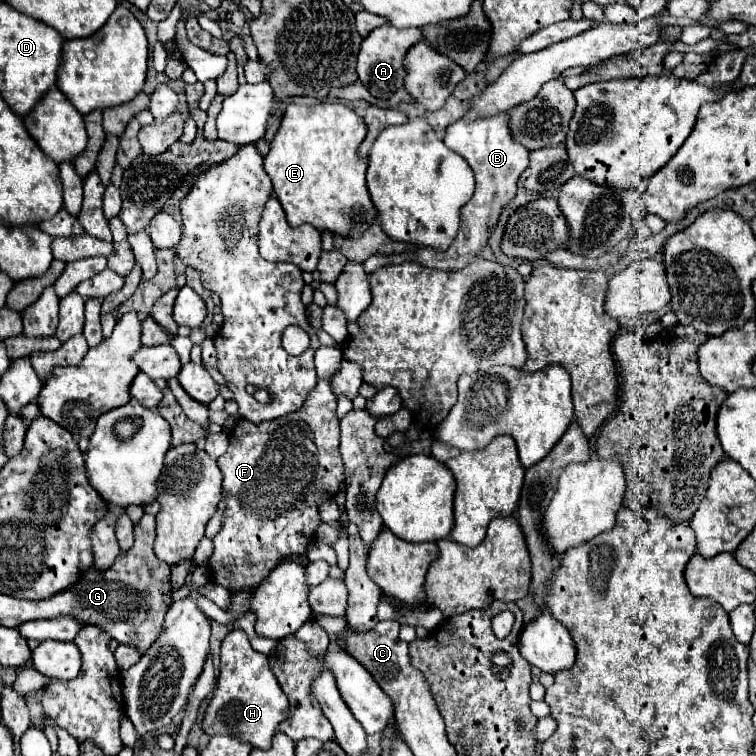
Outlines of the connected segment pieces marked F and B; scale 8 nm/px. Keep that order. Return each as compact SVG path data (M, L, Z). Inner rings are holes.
M324 378L316 382L316 388L308 394L308 400L300 410L266 424L254 424L244 418L236 422L230 434L228 450L218 458L218 466L224 476L222 492L226 496L226 510L222 528L212 538L214 552L208 560L216 584L228 588L230 592L254 588L276 564L306 552L320 524L318 506L324 500L330 500L344 480L344 464L338 450L338 440L340 428L336 418L336 394L332 392L330 380Z
M500 112L496 116L464 116L446 128L444 144L468 160L468 164L474 172L474 178L476 178L474 196L460 210L462 224L460 224L456 238L444 252L434 250L434 248L420 248L414 254L404 252L400 256L388 256L388 258L372 256L364 262L366 272L374 272L386 264L402 262L408 258L412 258L424 266L430 266L430 268L458 270L458 268L464 268L474 256L478 256L480 250L488 244L488 236L490 236L492 226L496 224L496 218L500 216L502 208L514 198L516 182L518 182L520 174L528 168L530 152L528 152L528 148L524 148L522 144L516 144L516 140L512 140L512 134L508 128L508 112Z

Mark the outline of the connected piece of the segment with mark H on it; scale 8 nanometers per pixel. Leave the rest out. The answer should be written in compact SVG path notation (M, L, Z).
M232 630L222 640L220 674L216 682L214 698L206 710L202 728L208 736L214 734L240 734L254 748L270 748L278 724L288 716L288 698L278 686L276 676L270 670L268 656L256 652L248 636L242 630Z

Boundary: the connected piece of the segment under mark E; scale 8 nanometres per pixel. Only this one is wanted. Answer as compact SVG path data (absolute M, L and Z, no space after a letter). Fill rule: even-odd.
M288 104L282 124L270 142L270 152L264 158L264 170L272 180L290 226L312 224L320 232L328 230L350 240L356 240L356 236L370 228L378 212L366 188L366 158L358 156L364 136L364 120L346 104Z

